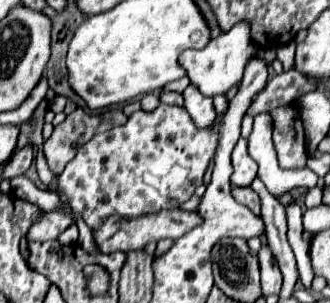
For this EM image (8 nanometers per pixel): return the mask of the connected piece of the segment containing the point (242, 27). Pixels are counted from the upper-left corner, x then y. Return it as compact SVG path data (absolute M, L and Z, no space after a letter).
M239 22L227 34L221 34L219 38L211 40L205 48L183 52L183 56L179 56L179 64L183 64L191 86L195 86L203 96L217 96L225 94L231 86L239 84L239 80L243 78L243 70L247 62L255 56L255 52L257 48L251 42L249 26L245 22Z

